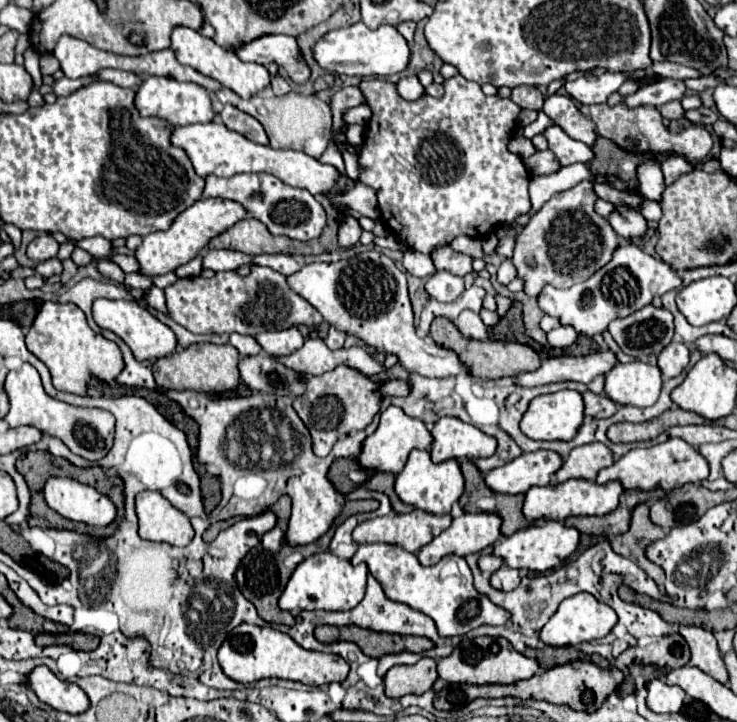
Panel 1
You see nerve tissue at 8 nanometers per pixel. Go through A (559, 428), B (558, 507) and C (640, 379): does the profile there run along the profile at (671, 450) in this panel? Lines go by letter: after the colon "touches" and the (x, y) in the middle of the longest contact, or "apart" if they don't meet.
A: apart
B: touches (610, 481)
C: apart

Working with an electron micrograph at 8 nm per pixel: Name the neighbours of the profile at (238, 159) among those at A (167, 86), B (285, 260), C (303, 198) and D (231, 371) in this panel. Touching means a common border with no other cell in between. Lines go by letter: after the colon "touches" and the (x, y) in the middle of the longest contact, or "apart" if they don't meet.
A: touches (194, 123)
B: apart
C: touches (266, 172)
D: apart

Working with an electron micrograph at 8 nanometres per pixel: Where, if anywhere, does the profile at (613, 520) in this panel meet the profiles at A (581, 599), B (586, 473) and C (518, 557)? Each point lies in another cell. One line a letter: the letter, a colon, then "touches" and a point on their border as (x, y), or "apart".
A: apart
B: apart
C: touches (572, 527)

